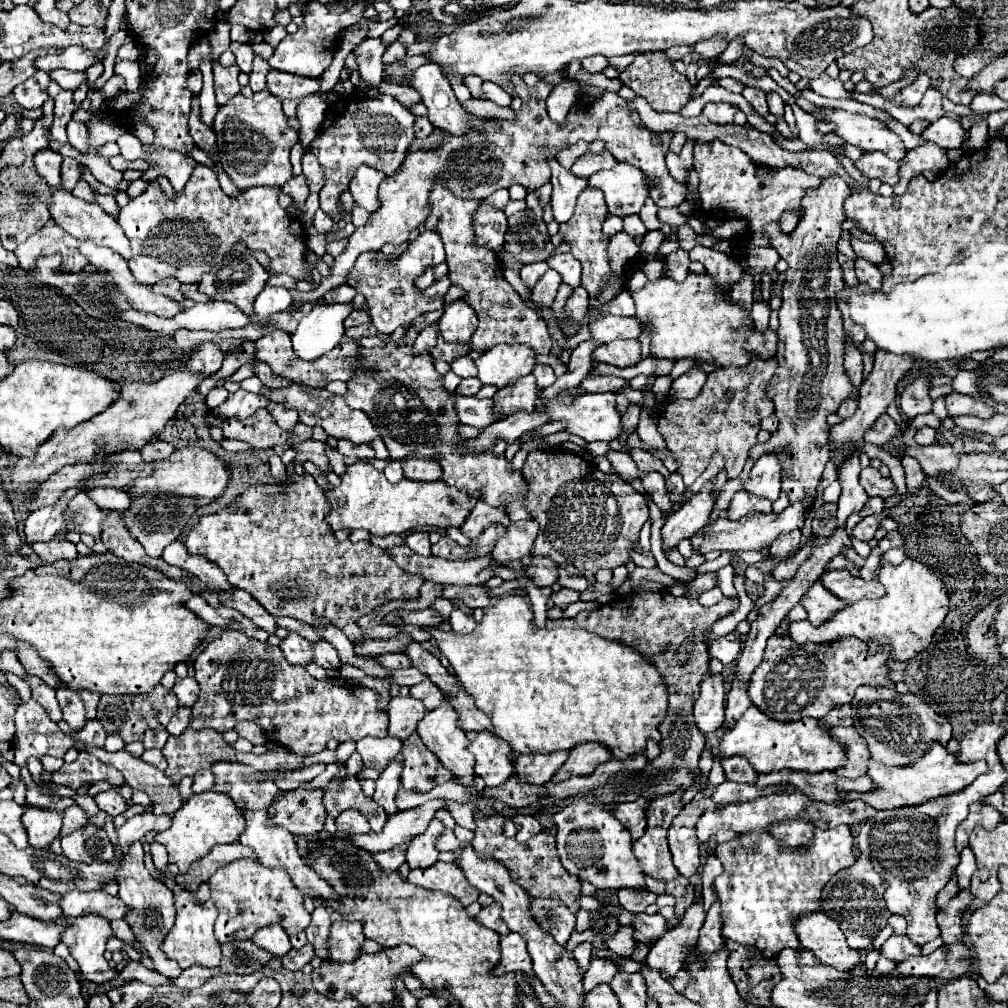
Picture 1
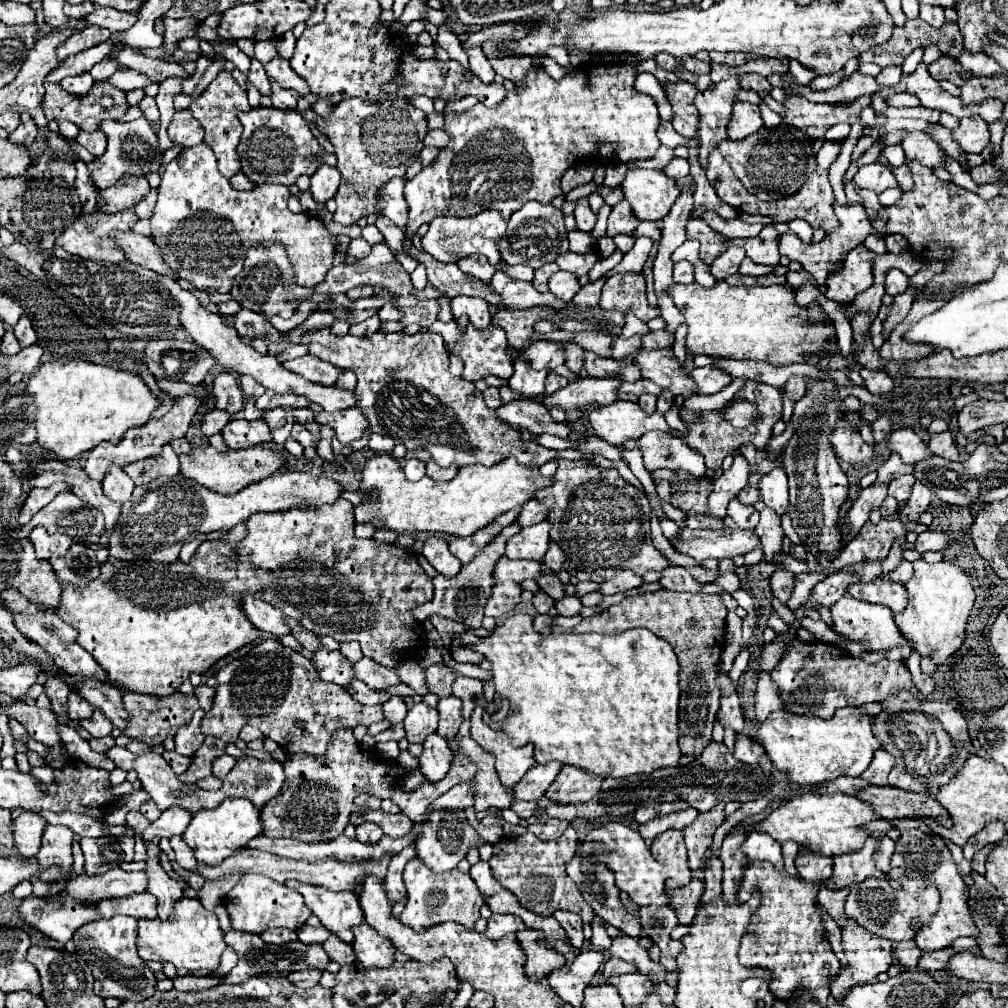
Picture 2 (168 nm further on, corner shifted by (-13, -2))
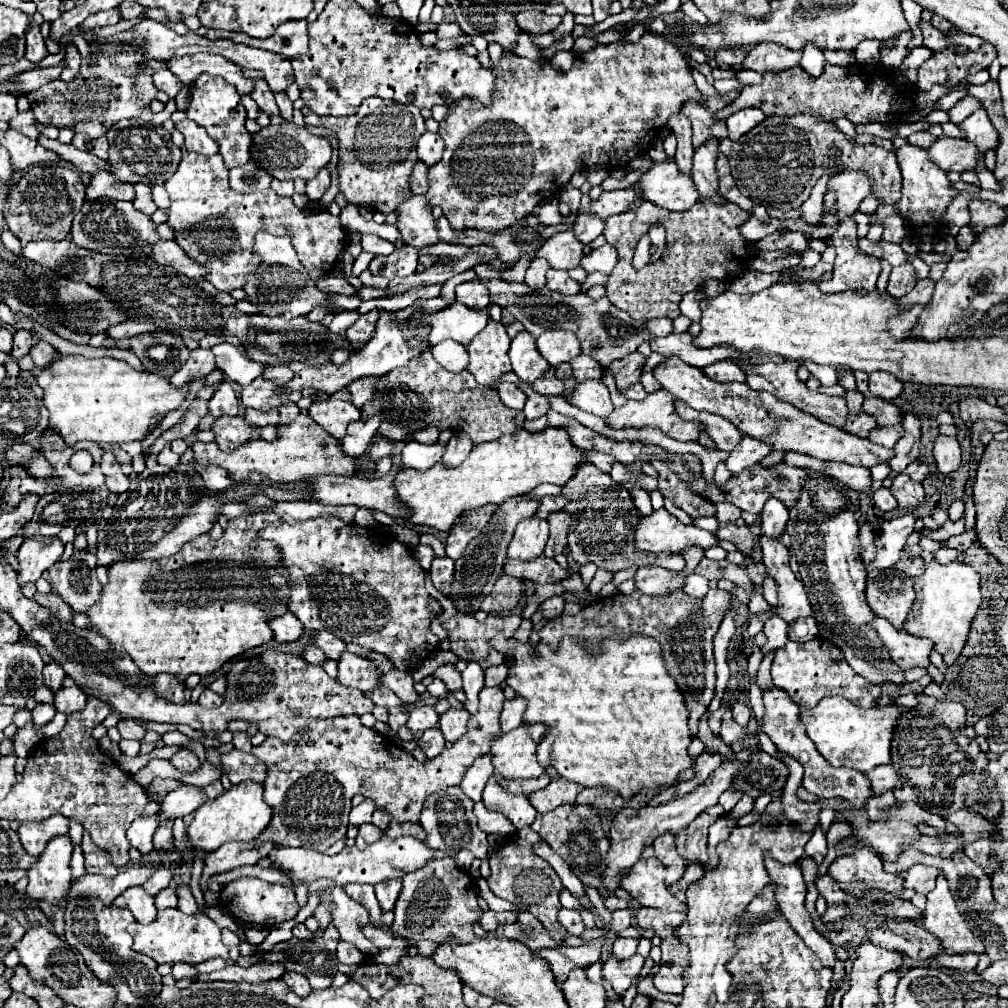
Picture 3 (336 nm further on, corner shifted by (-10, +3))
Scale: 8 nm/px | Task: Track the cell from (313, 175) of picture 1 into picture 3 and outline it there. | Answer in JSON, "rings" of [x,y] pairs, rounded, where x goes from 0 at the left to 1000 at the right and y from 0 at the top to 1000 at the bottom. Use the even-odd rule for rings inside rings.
{"rings":[[[320,167],[320,169],[316,169],[316,173],[314,173],[311,179],[305,181],[305,190],[303,190],[303,192],[305,192],[309,198],[318,198],[318,194],[324,190],[326,183],[328,183],[326,169]]]}

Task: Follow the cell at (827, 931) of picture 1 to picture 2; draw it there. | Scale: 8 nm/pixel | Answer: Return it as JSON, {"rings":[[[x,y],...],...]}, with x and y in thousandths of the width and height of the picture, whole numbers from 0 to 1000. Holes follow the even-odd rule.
{"rings":[[[843,914],[841,920],[835,924],[835,939],[837,939],[837,947],[841,951],[841,959],[833,961],[833,967],[825,973],[825,989],[829,993],[837,991],[839,985],[843,983],[843,979],[859,977],[859,975],[867,973],[873,965],[879,965],[883,961],[883,957],[887,955],[885,936],[881,932],[871,932],[871,928],[863,928],[863,924],[849,918],[847,914]]]}

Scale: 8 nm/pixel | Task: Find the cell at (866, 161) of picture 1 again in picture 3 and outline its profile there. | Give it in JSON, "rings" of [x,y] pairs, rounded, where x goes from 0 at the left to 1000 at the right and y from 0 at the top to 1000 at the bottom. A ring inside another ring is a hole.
{"rings":[[[842,169],[826,175],[822,187],[830,192],[830,214],[838,216],[848,212],[856,196],[866,190],[866,179],[856,169]]]}

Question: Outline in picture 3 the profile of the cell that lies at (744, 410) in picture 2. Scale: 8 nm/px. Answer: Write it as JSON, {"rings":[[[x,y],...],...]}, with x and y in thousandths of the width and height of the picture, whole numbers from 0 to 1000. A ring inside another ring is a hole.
{"rings":[[[672,353],[660,355],[648,367],[648,373],[662,389],[666,389],[670,395],[682,399],[686,405],[699,407],[699,409],[721,415],[723,419],[733,423],[733,427],[737,427],[737,431],[761,438],[767,446],[787,446],[787,448],[797,448],[797,450],[803,450],[803,452],[809,452],[814,456],[828,456],[828,458],[838,458],[838,460],[858,462],[858,464],[874,460],[886,452],[886,446],[870,442],[870,440],[862,438],[860,435],[846,433],[824,421],[813,419],[805,411],[799,411],[785,401],[773,399],[771,395],[767,395],[767,391],[743,385],[739,379],[723,379],[723,381],[709,379],[709,377],[701,375],[693,365],[680,361]]]}

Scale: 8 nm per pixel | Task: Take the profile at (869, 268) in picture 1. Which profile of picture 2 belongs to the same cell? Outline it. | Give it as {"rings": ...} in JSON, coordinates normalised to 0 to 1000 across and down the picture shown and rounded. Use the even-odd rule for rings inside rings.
{"rings":[[[883,267],[879,273],[879,291],[889,295],[901,287],[901,275],[893,267]]]}

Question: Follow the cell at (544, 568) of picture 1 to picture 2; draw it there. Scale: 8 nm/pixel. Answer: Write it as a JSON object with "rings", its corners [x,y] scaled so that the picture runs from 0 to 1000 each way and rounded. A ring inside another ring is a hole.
{"rings":[[[548,537],[546,539],[546,545],[544,545],[544,549],[542,549],[542,553],[540,553],[540,561],[546,564],[546,566],[550,566],[550,568],[554,568],[556,564],[558,564],[558,559],[560,559],[560,551],[558,551],[558,545]]]}

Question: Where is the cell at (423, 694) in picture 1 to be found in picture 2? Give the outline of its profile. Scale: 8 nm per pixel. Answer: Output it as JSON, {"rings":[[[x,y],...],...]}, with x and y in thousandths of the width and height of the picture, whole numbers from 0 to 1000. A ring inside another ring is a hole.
{"rings":[[[438,691],[435,695],[435,707],[437,707],[437,715],[435,715],[435,729],[440,731],[442,735],[450,733],[450,729],[454,727],[454,721],[458,717],[458,697],[454,691]]]}

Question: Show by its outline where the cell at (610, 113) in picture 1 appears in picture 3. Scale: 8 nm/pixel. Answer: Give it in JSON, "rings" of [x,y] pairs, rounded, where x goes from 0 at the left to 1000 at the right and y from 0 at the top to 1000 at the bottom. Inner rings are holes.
{"rings":[[[644,30],[630,44],[608,42],[608,44],[602,44],[602,46],[590,46],[582,54],[574,54],[570,58],[570,62],[568,62],[568,67],[564,71],[559,71],[559,73],[553,71],[553,69],[549,69],[545,65],[545,62],[539,60],[539,58],[527,62],[525,58],[517,58],[517,56],[511,56],[511,54],[499,54],[499,58],[497,58],[497,69],[489,67],[489,73],[491,73],[491,99],[489,99],[487,107],[475,105],[475,101],[467,101],[467,97],[459,97],[459,99],[451,101],[451,105],[445,105],[443,115],[436,123],[436,133],[441,139],[441,153],[424,171],[426,188],[422,192],[422,198],[424,198],[424,202],[428,206],[432,206],[432,204],[439,206],[439,212],[447,220],[449,228],[455,228],[455,226],[499,228],[499,224],[507,224],[507,220],[511,220],[511,216],[517,216],[519,212],[525,212],[533,202],[537,202],[539,198],[547,198],[551,194],[551,190],[555,188],[555,175],[553,173],[557,173],[557,187],[561,187],[564,183],[568,171],[582,169],[584,165],[590,165],[590,163],[604,165],[606,163],[606,167],[618,167],[626,157],[642,153],[642,147],[644,147],[646,139],[650,137],[650,133],[662,123],[662,117],[666,113],[674,111],[674,105],[678,105],[678,101],[691,99],[695,103],[695,99],[697,99],[697,95],[689,87],[684,63],[682,63],[680,56],[676,54],[676,50],[668,42],[664,42],[660,36],[652,36],[652,34],[644,32]]]}

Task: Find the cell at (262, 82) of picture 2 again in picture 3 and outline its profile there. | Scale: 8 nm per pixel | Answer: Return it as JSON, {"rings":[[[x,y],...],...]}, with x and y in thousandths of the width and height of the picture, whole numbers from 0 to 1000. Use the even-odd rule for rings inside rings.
{"rings":[[[253,77],[253,87],[249,91],[249,97],[257,103],[259,109],[263,109],[265,113],[275,113],[277,107],[273,103],[273,97],[271,97],[271,91],[269,87],[265,85],[265,81],[261,77]]]}

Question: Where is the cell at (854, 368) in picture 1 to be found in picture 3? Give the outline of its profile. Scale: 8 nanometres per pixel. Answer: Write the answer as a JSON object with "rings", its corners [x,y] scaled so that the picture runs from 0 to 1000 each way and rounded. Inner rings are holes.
{"rings":[[[864,369],[862,371],[862,389],[870,395],[890,395],[896,387],[896,379],[892,379],[886,371],[880,369]]]}

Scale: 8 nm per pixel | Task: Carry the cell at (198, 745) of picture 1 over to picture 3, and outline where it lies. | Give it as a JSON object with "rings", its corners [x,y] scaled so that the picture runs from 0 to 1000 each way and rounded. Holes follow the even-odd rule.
{"rings":[[[154,772],[146,781],[145,785],[150,794],[160,796],[170,784],[174,784],[180,778],[182,778],[180,774],[172,774],[172,772]]]}

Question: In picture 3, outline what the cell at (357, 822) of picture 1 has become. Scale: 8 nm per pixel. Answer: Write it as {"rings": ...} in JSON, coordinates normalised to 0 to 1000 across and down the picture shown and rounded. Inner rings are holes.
{"rings":[[[358,817],[356,827],[354,827],[354,841],[364,841],[366,837],[374,835],[380,829],[380,823],[374,821],[372,817]]]}

